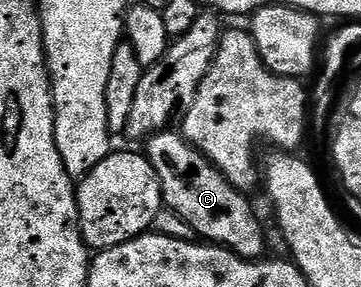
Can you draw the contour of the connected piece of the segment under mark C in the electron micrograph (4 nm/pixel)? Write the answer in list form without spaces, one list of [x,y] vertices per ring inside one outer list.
[[[162,131],[148,138],[143,152],[161,184],[164,208],[185,220],[198,238],[220,245],[239,255],[244,261],[255,261],[266,256],[265,229],[248,201],[246,194],[218,171],[207,158],[189,144],[180,132]]]

